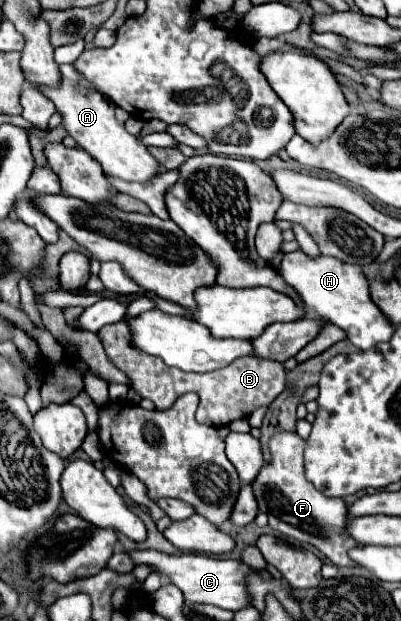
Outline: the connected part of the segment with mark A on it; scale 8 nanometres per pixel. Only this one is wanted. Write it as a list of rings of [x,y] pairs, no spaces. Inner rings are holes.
[[[61,81],[55,87],[31,83],[31,87],[39,89],[47,99],[53,101],[55,111],[63,119],[65,131],[79,143],[81,149],[85,149],[95,161],[99,161],[105,173],[125,181],[141,181],[141,183],[157,175],[159,163],[139,141],[139,137],[129,135],[123,123],[115,119],[115,105],[111,103],[111,99],[107,99],[101,93],[81,93],[73,83],[67,83],[67,81]]]

